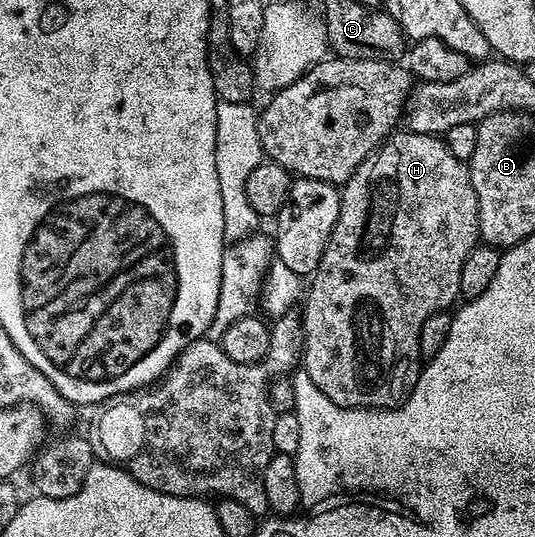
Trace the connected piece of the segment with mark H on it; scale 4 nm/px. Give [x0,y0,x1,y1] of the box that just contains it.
[302,131,480,409]

